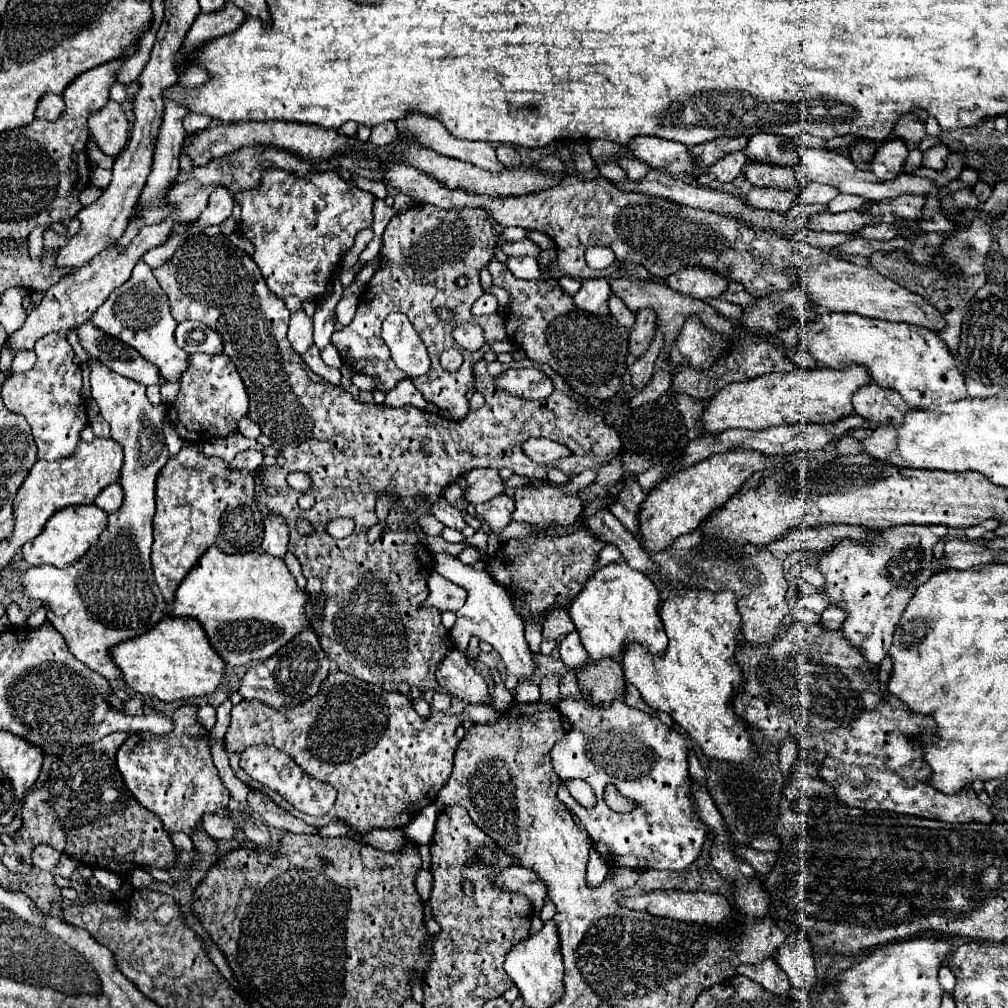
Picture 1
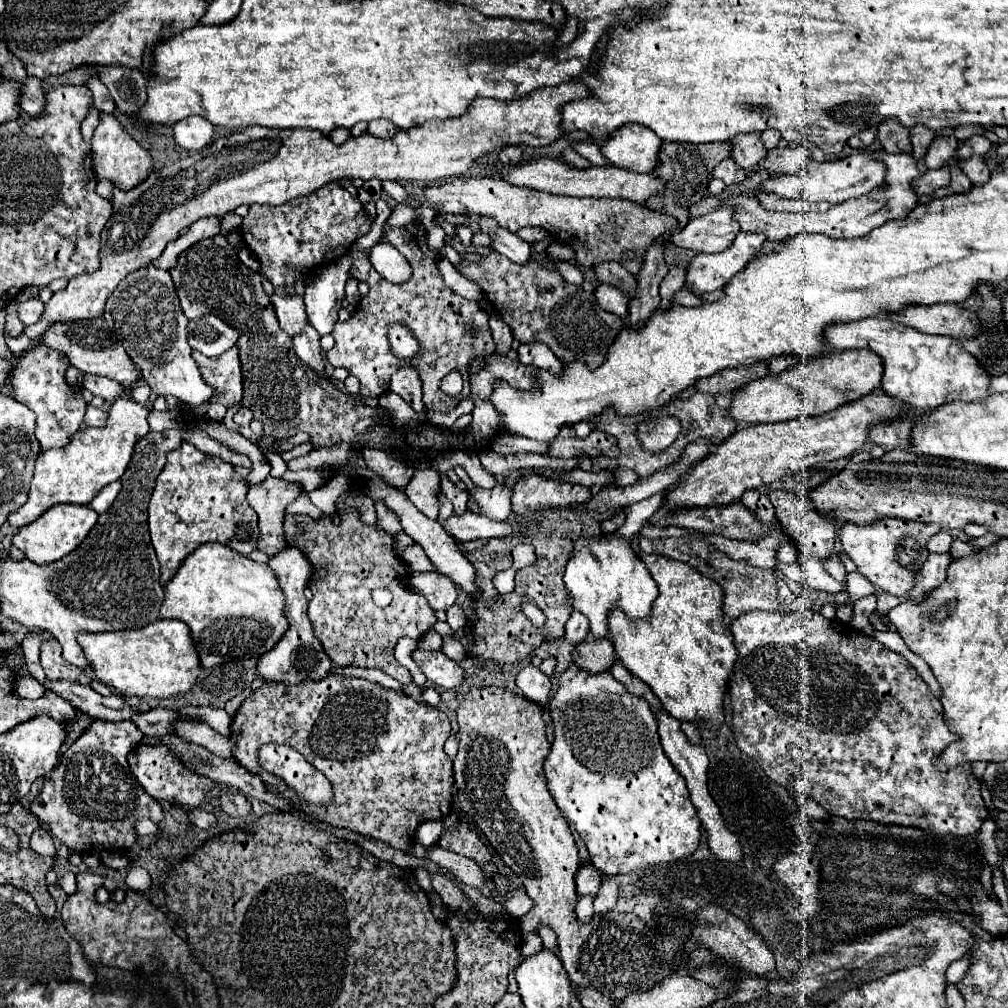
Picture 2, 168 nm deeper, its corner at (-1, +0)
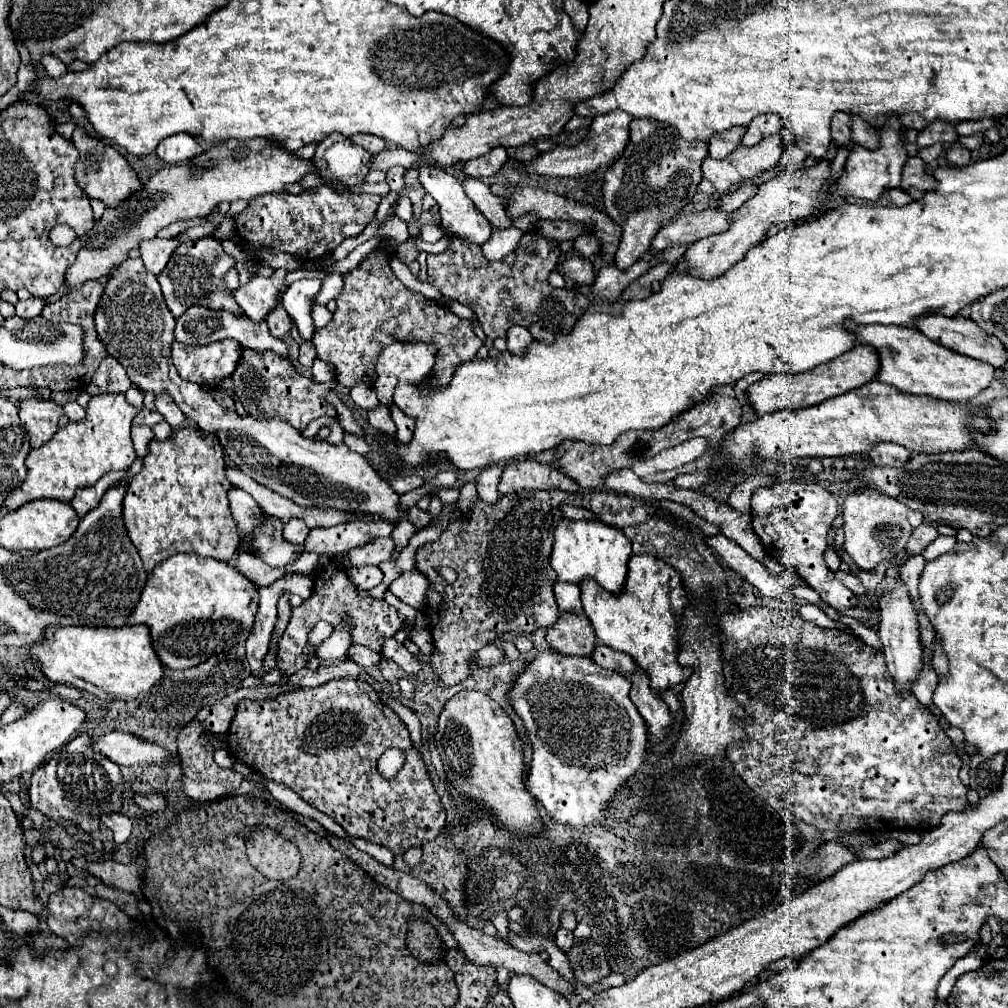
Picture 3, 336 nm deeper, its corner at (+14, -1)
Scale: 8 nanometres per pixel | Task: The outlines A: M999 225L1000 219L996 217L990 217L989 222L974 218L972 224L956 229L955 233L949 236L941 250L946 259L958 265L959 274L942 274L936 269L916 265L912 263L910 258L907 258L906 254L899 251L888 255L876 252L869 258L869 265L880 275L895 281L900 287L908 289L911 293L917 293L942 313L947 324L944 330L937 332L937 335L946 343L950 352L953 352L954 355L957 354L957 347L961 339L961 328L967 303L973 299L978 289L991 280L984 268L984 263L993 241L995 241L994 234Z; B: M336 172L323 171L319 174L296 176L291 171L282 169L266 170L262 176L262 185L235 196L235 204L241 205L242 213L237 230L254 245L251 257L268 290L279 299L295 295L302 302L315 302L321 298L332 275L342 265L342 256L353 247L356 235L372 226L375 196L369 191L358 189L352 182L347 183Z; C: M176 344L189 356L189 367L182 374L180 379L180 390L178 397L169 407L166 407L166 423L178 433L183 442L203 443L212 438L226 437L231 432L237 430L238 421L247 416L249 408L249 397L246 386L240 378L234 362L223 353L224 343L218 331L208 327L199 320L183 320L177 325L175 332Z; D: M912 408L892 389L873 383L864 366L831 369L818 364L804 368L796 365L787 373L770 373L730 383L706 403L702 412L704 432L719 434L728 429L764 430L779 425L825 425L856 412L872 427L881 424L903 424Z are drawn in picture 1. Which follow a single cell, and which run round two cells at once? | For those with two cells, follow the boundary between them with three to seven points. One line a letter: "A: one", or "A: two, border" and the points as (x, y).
A: one
B: one
C: two, border (222, 353), (210, 355), (203, 352), (194, 352), (189, 356)
D: two, border (872, 382), (862, 386), (852, 396), (851, 401), (854, 411)

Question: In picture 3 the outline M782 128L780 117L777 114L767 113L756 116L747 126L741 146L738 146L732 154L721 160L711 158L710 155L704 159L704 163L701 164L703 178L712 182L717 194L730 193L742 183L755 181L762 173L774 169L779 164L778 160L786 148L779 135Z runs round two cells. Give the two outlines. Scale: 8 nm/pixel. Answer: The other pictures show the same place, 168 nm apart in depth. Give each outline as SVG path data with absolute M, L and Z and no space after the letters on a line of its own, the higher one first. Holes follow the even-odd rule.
M767 113L756 116L747 126L741 145L747 147L756 146L768 136L779 134L782 128L780 117L777 114Z
M773 134L760 141L756 146L738 146L732 154L725 156L721 160L711 158L709 155L704 159L704 163L701 164L703 178L712 182L717 194L730 193L742 183L755 181L762 173L767 172L767 170L770 171L772 168L774 169L779 164L778 160L780 160L785 148L786 146L783 144L781 136Z

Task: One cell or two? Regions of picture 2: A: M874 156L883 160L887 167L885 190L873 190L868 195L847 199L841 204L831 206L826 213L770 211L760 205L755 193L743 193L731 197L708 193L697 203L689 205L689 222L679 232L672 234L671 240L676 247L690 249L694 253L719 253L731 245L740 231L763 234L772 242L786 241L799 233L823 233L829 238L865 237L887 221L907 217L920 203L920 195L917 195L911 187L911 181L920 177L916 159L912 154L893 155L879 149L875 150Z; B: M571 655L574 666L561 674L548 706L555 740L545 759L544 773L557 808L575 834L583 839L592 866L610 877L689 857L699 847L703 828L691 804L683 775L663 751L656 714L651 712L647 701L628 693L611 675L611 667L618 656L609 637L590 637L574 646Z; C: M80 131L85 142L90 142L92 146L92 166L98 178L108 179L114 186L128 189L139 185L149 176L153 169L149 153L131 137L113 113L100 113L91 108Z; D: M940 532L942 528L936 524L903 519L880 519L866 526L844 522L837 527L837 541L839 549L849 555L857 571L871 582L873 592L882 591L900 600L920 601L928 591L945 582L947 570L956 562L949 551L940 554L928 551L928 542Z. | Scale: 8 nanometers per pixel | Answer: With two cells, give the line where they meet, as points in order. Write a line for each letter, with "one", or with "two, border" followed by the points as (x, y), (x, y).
A: two, border (690, 217), (699, 216), (711, 210), (728, 206), (732, 211), (732, 219), (741, 230)
B: two, border (574, 666), (591, 674), (598, 674), (604, 671), (610, 672)
C: two, border (100, 113), (94, 128), (90, 142)
D: two, border (930, 553), (917, 572), (914, 586), (906, 597)

